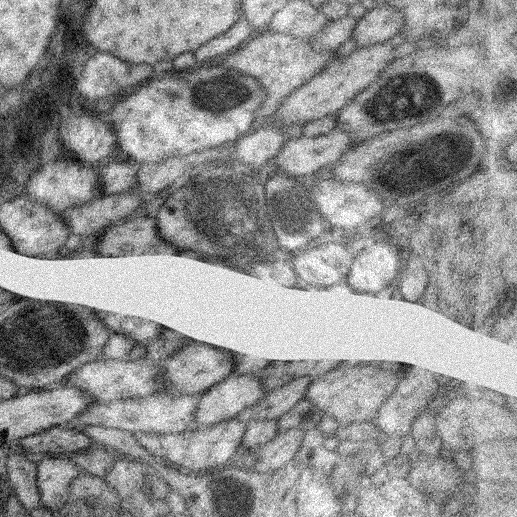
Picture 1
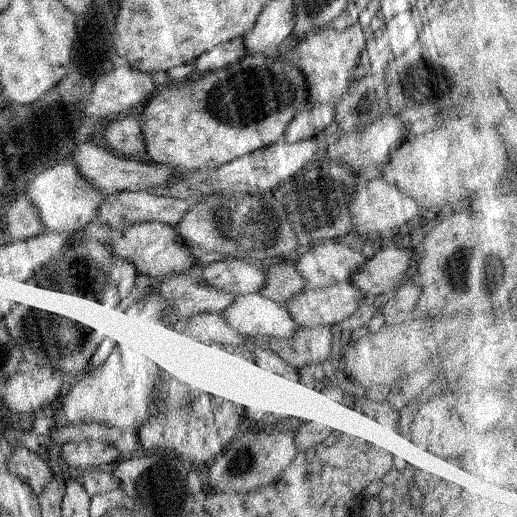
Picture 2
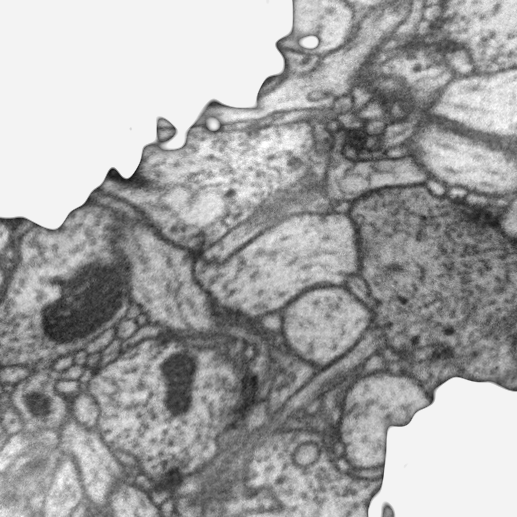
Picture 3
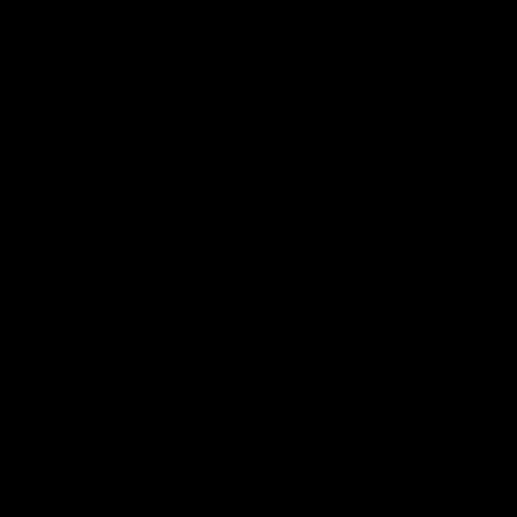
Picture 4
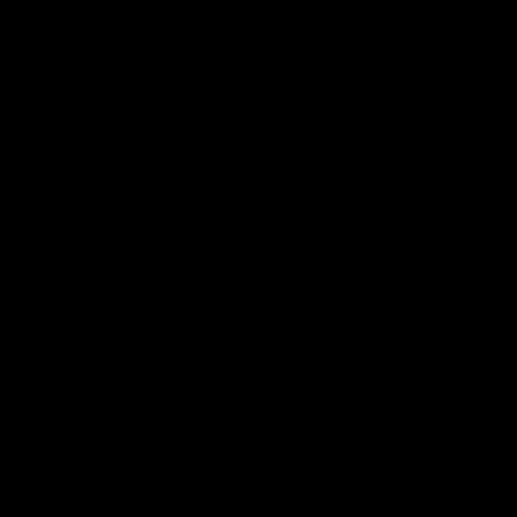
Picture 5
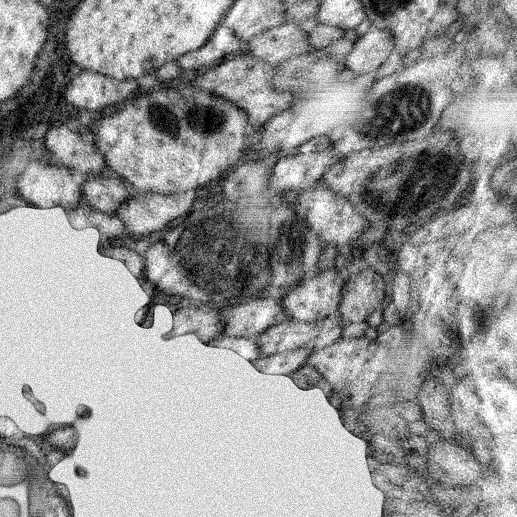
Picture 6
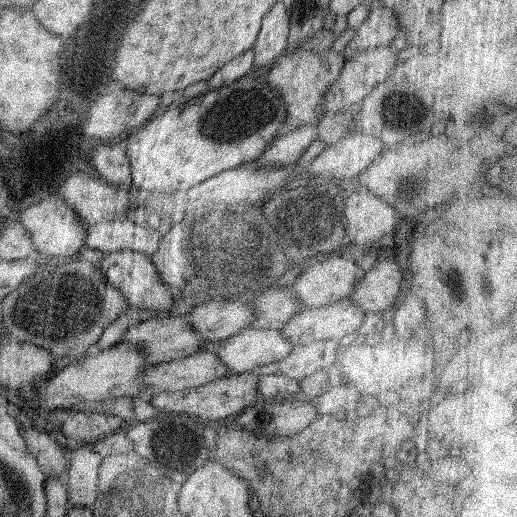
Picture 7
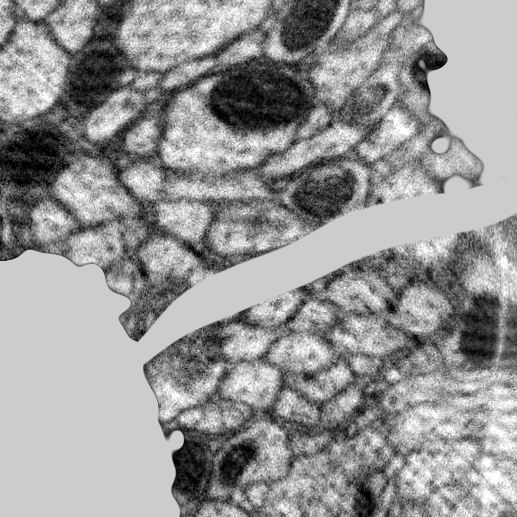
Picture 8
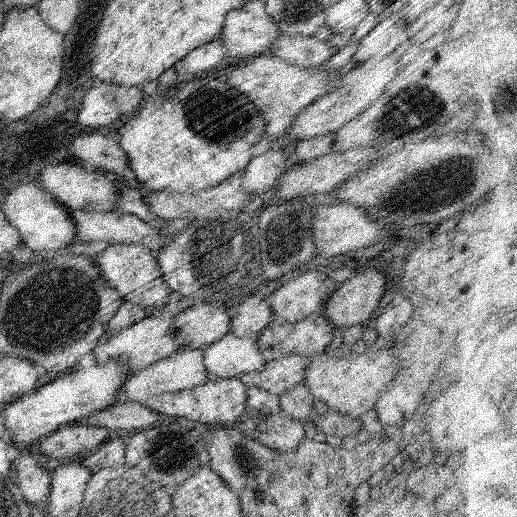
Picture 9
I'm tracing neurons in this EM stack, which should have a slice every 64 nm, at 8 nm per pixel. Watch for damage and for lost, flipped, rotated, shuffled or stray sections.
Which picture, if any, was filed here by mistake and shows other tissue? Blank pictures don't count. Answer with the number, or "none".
3

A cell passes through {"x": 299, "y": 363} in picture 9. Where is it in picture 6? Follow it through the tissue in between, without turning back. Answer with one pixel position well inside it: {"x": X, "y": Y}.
{"x": 277, "y": 368}

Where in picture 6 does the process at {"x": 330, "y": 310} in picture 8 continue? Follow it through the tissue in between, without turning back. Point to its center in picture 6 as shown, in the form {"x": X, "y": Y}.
{"x": 243, "y": 320}

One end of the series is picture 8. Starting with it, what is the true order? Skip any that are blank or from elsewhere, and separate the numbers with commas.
8, 2, 7, 9, 1, 6

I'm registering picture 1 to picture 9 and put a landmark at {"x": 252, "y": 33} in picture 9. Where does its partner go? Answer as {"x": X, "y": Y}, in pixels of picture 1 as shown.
{"x": 267, "y": 13}

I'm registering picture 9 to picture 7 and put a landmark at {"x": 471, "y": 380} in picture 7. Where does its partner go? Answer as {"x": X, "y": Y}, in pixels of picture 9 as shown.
{"x": 454, "y": 383}

